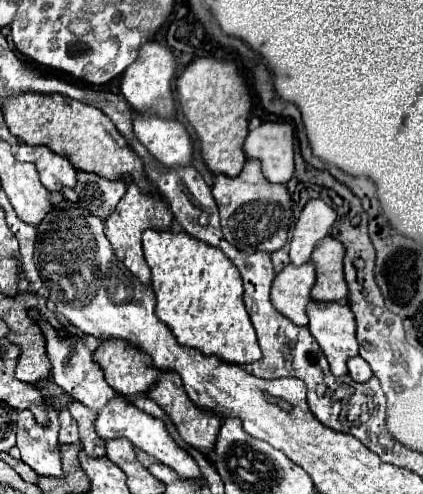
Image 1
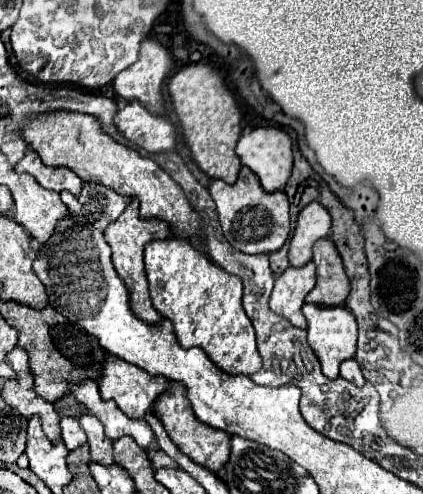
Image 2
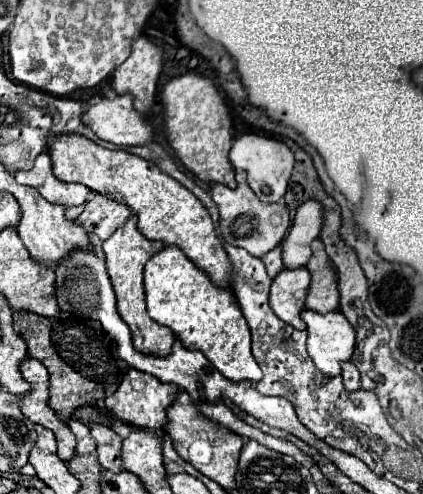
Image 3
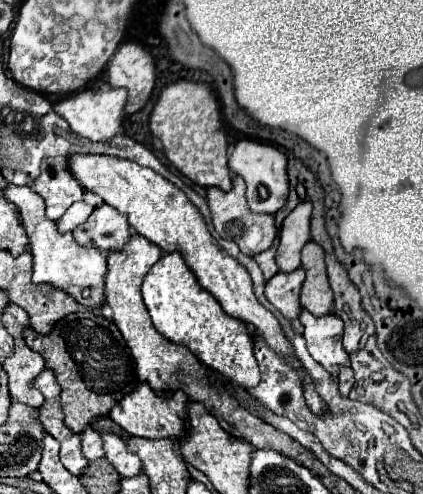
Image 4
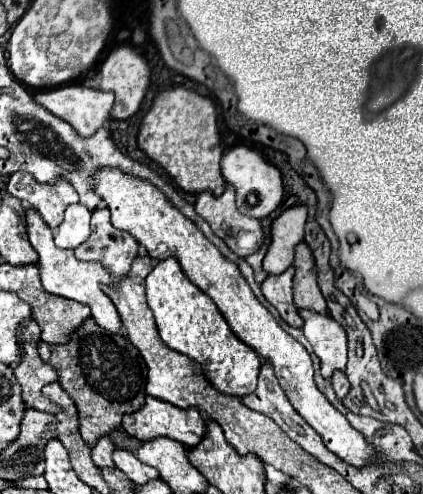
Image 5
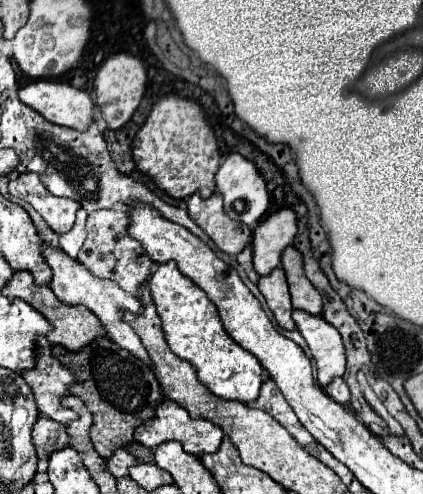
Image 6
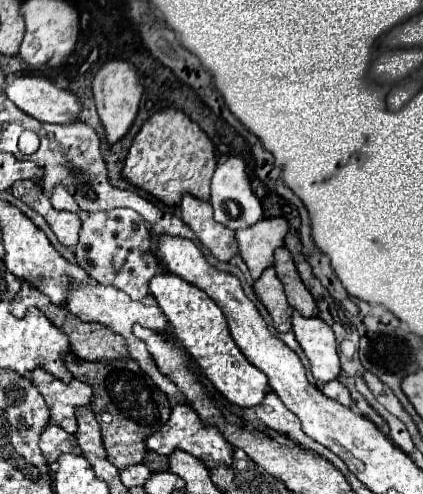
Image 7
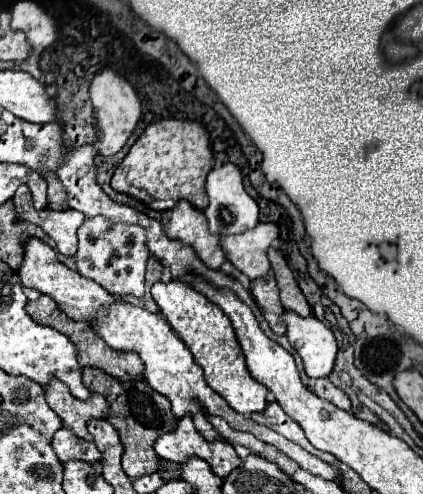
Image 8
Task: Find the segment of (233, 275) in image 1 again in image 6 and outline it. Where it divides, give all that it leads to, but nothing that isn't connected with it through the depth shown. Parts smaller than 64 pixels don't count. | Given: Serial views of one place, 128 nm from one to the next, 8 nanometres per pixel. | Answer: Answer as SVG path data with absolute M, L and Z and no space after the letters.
M166 262L156 268L150 278L150 292L170 350L196 368L198 380L224 400L256 400L262 384L262 364L254 354L228 336L210 298L196 284L192 284L192 280L184 276L174 262Z

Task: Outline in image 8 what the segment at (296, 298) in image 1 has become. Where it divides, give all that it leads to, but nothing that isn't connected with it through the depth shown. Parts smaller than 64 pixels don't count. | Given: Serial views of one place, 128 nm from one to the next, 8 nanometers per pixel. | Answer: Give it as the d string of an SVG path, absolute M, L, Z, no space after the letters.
M270 270L268 276L264 278L256 278L250 284L250 294L254 296L254 300L258 302L264 318L268 320L270 328L274 330L274 334L282 336L286 334L286 326L282 322L282 314L284 314L284 306L280 302L280 292L278 292L278 284L274 280L274 274Z

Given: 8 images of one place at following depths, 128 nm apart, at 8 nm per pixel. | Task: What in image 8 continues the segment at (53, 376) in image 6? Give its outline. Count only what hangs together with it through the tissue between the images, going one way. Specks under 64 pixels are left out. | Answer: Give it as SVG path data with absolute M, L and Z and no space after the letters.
M52 378L44 386L44 398L46 398L48 406L60 416L62 424L72 434L76 434L78 438L84 438L84 440L92 440L86 430L86 422L92 418L106 418L106 414L108 414L108 404L102 394L90 392L88 400L78 400L56 378Z

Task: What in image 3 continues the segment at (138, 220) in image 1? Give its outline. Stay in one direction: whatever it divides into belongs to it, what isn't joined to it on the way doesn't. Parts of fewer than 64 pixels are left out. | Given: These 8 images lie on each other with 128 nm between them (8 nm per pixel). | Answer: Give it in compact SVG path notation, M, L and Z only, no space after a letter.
M130 216L108 240L102 242L102 250L106 254L108 260L108 274L110 280L116 288L116 298L118 298L118 312L122 316L122 320L132 328L134 334L134 346L140 352L146 354L168 354L174 342L174 334L170 328L164 328L162 324L158 324L156 320L150 320L148 312L146 312L146 294L144 294L144 280L142 280L142 272L144 272L144 264L158 252L162 250L164 244L156 242L156 240L148 240L136 226L136 216Z

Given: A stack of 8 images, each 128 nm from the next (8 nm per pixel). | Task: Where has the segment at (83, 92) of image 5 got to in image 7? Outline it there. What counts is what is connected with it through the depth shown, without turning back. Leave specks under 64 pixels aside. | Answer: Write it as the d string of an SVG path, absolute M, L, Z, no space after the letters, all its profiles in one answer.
M16 76L2 90L20 110L40 122L72 124L82 110L82 100L76 94L40 76Z

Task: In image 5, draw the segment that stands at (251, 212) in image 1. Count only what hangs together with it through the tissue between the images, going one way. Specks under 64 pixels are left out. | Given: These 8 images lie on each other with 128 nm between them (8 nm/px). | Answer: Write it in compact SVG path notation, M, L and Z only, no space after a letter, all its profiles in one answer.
M226 184L222 196L214 196L212 192L200 192L196 200L196 212L200 212L204 220L208 220L216 236L220 236L238 256L248 256L262 248L262 224L260 220L238 212L236 188L232 184Z

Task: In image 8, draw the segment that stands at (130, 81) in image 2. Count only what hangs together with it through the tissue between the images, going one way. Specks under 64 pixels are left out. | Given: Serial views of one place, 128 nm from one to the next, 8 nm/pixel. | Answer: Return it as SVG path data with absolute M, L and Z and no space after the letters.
M104 68L102 72L98 72L90 84L90 98L92 98L92 106L96 112L96 132L98 132L98 154L102 156L112 156L116 154L128 140L128 136L132 134L132 130L136 128L142 108L140 108L140 98L134 92L134 88L130 86L130 82L120 76L118 72L114 72L112 68Z

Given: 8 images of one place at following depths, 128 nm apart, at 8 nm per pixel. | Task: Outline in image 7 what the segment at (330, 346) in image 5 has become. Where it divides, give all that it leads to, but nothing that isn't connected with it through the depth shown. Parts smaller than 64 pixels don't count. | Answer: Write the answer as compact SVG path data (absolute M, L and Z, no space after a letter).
M294 310L292 332L296 334L296 340L300 342L302 350L306 352L306 356L310 360L312 376L320 384L336 380L340 374L338 344L336 344L334 332L328 328L328 324L324 324L318 316L304 318L300 312Z

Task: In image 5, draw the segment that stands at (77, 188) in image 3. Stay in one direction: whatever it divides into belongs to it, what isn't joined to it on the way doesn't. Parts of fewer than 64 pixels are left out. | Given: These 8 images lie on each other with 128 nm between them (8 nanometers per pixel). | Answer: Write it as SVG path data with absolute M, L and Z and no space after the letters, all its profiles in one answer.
M14 172L6 188L12 196L38 208L50 228L56 228L62 222L68 204L76 204L80 200L78 192L66 178L60 178L54 184L40 184L28 172Z

